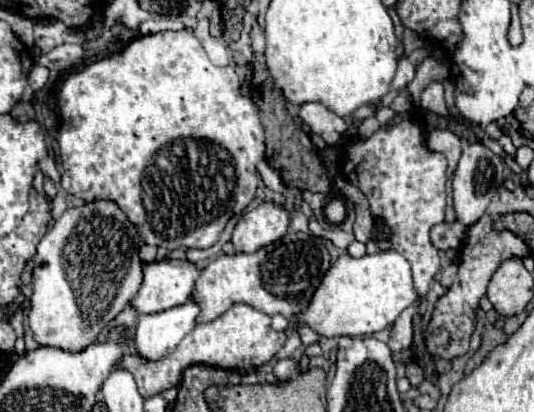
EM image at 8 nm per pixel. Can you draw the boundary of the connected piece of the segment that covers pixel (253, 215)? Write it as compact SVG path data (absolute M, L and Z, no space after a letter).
M262 202L254 210L242 214L232 232L232 244L238 252L256 252L286 234L290 212L276 202Z

